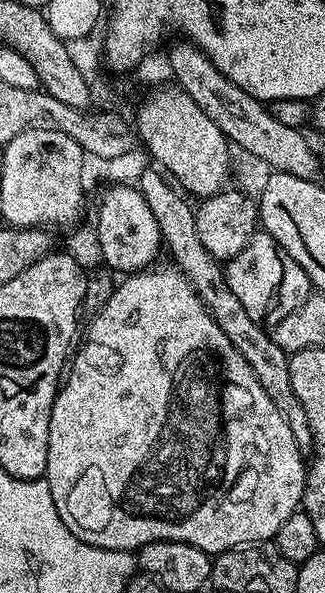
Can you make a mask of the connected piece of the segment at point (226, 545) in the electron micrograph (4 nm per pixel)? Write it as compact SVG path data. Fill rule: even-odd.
M172 264L161 265L130 273L114 285L111 300L92 315L93 323L85 334L86 342L81 351L72 355L67 377L60 383L51 408L47 468L43 475L51 488L51 500L55 500L63 524L67 524L74 536L104 550L136 552L152 542L186 542L216 556L236 546L248 546L250 542L276 539L283 520L298 510L305 497L307 462L303 451L295 444L295 436L291 436L291 428L287 428L283 416L279 416L279 408L271 404L267 392L263 392L263 384L259 384L255 372L251 372L251 364L247 364L247 360L235 352L235 344L223 336L223 328L215 324L208 308L197 299L187 276Z

